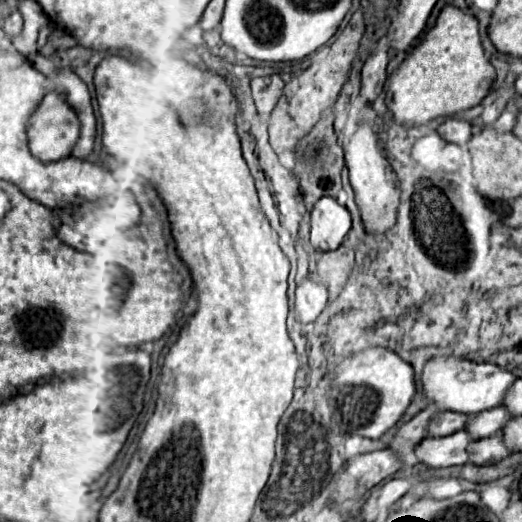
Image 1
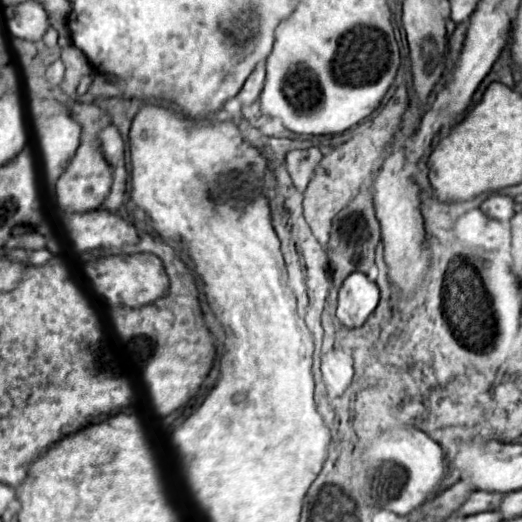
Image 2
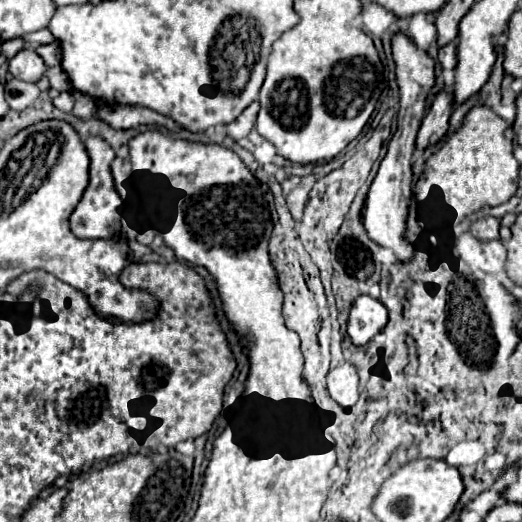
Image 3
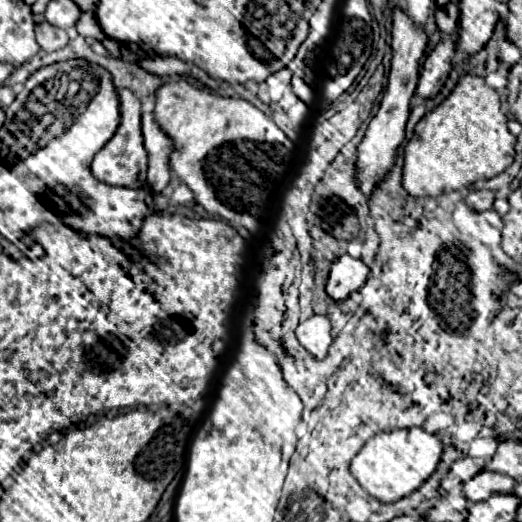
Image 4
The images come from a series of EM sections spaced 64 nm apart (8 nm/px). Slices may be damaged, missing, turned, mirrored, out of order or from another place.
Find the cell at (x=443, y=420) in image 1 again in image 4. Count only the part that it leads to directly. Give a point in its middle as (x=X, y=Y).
(x=488, y=483)

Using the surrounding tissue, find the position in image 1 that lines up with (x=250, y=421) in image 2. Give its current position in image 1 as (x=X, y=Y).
(x=232, y=346)

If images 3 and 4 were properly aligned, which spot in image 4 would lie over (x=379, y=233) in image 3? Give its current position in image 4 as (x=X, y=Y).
(x=363, y=194)

